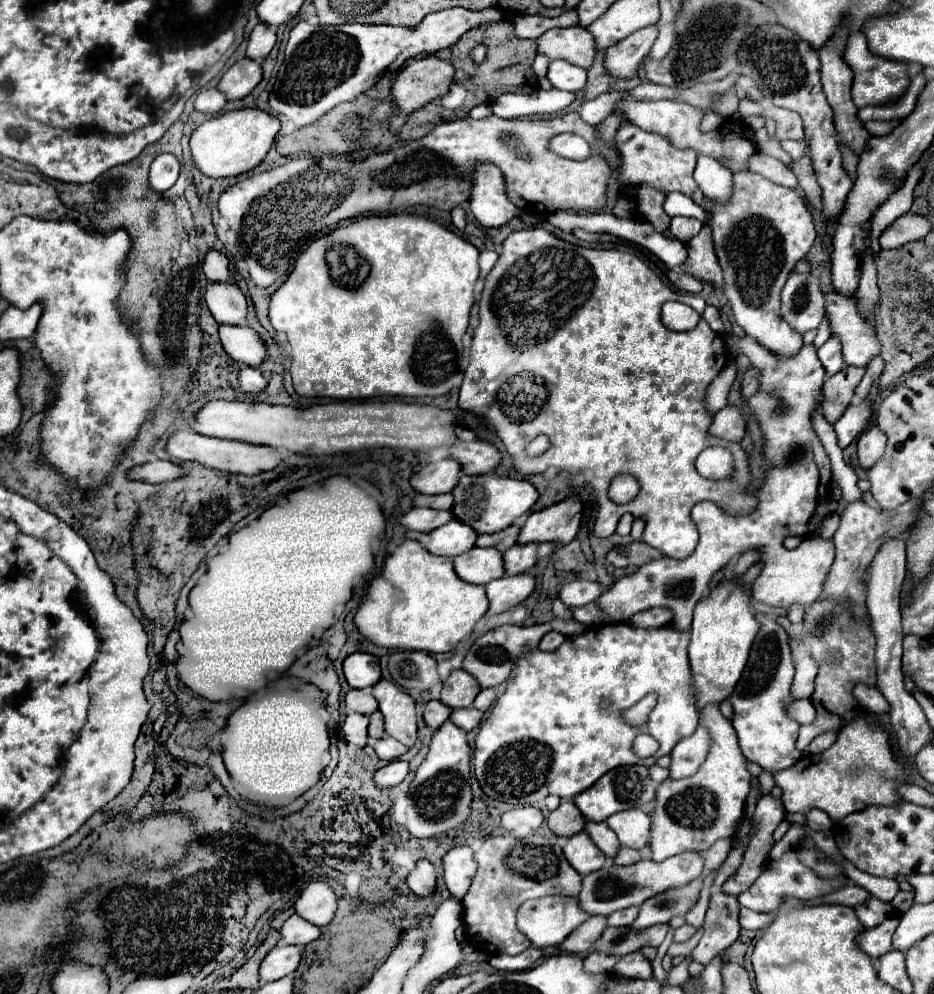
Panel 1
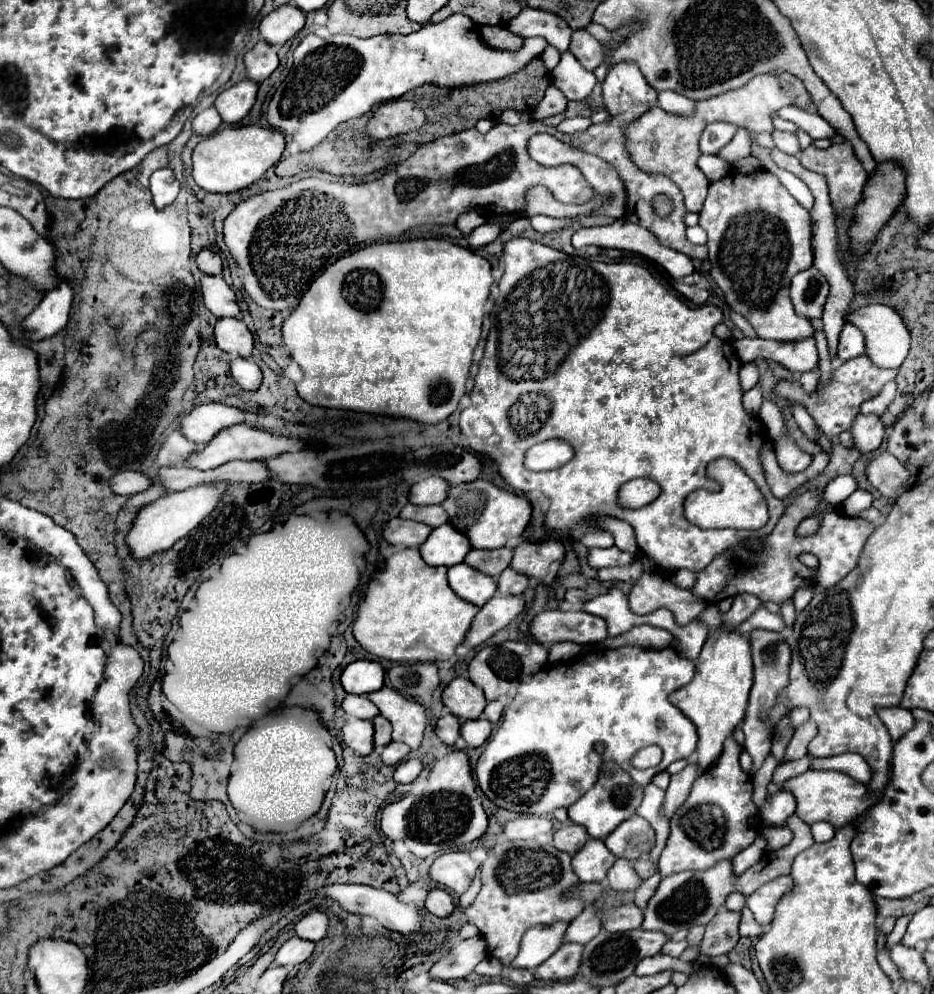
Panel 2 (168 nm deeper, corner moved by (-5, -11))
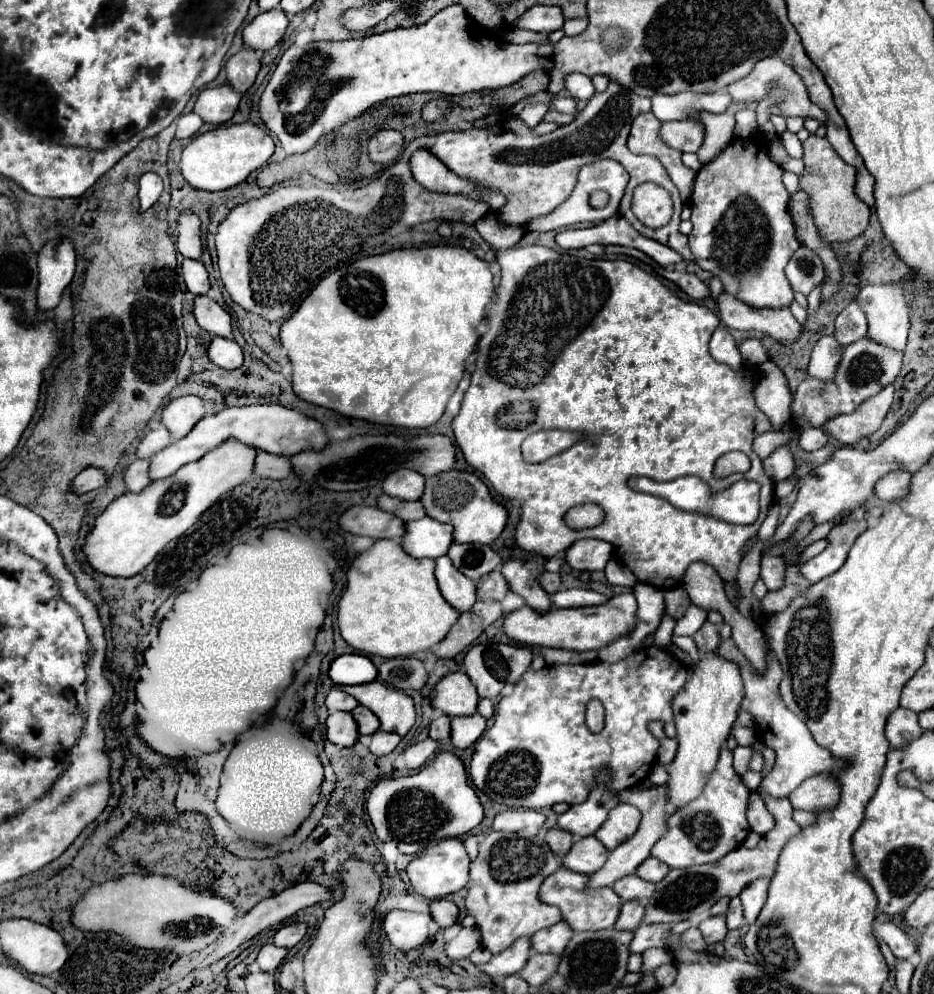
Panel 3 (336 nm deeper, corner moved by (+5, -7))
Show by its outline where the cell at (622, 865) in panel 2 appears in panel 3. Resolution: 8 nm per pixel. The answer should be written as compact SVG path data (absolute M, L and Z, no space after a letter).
M628 875L614 883L612 887L622 901L648 901L654 895L654 883L640 879L638 875Z

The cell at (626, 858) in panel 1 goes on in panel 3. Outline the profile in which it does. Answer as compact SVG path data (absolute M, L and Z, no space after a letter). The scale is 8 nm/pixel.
M648 857L638 869L636 869L636 875L642 877L644 881L650 881L650 883L658 883L664 879L664 875L668 875L670 867L666 863L660 863L658 859L654 857Z

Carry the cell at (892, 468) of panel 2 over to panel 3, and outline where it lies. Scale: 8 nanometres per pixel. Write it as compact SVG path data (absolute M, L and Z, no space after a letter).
M894 471L894 475L890 473L882 479L882 483L876 485L876 497L886 503L894 503L896 499L906 497L910 491L910 479L912 475L906 471Z

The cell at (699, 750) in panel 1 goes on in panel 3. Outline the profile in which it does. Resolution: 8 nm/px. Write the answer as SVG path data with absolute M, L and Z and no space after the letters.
M660 785L660 787L650 787L650 789L640 789L640 787L634 787L634 789L624 789L624 791L618 791L616 793L620 803L630 803L634 807L638 807L642 811L642 821L640 821L640 827L636 831L636 835L632 839L628 839L626 843L622 843L620 847L612 849L610 851L610 857L608 861L604 863L604 867L596 873L590 875L590 881L588 881L588 887L590 889L600 889L600 887L612 887L612 883L616 883L616 879L622 879L624 875L632 875L636 871L636 867L650 857L650 849L652 845L662 837L662 833L666 831L666 785Z

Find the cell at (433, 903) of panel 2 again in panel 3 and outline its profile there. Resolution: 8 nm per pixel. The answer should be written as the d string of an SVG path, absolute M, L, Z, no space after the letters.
M448 899L432 901L432 903L430 903L430 913L432 913L434 921L436 921L442 929L452 927L452 925L458 921L458 915L460 915L458 907L456 907L452 901L448 901Z

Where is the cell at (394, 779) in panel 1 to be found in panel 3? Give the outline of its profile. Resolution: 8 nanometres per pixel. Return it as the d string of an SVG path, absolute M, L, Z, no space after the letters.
M426 739L426 741L420 741L412 747L408 747L402 755L404 755L404 761L406 761L406 767L408 769L420 769L432 755L436 755L436 751L440 749L440 743L434 741L434 739Z

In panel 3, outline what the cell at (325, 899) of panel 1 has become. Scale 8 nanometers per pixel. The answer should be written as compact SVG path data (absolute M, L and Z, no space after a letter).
M292 923L292 925L286 925L282 927L276 935L274 935L274 945L276 947L286 947L286 949L292 949L294 945L298 945L304 935L306 935L306 923Z

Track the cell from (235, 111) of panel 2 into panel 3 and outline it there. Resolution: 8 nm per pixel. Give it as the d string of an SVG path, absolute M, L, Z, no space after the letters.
M222 85L222 87L212 87L212 89L204 89L194 105L194 113L200 115L206 123L226 123L232 119L234 111L238 109L242 95L236 93L230 85Z

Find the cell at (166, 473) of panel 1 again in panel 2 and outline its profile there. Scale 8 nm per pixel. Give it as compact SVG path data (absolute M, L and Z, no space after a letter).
M122 471L110 479L110 487L118 495L136 495L146 491L152 485L152 479L140 471Z

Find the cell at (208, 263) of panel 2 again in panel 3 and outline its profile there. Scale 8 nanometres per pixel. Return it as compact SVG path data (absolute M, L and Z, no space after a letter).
M182 211L178 217L178 239L176 247L184 257L200 259L202 241L200 241L200 219L192 211Z

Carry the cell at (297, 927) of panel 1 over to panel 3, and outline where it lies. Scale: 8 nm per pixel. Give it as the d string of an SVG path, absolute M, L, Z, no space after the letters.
M268 943L268 945L264 945L264 947L260 949L256 961L258 961L258 965L260 965L262 971L274 973L274 971L278 969L278 965L284 961L286 953L288 953L288 949L284 949L284 947L276 947L276 945Z

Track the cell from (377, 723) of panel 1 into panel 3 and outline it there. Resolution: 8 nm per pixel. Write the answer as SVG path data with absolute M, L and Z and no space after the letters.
M358 705L356 709L352 709L352 717L354 717L356 725L358 725L358 733L360 735L372 735L372 731L378 731L380 729L380 721L364 705Z

